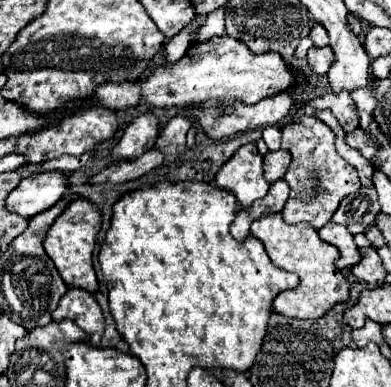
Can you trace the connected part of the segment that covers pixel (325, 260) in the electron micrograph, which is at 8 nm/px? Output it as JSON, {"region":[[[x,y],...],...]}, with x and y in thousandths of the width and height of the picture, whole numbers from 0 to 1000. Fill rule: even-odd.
{"region":[[[701,548],[650,568],[639,594],[645,610],[655,610],[675,630],[691,672],[706,687],[767,713],[767,734],[752,749],[726,749],[701,770],[706,806],[747,822],[808,827],[829,817],[829,806],[839,806],[859,780],[890,775],[890,724],[854,687],[854,677],[864,672],[864,646],[849,630],[824,625],[813,615],[813,599],[793,579],[737,579],[726,574],[721,548]]]}

